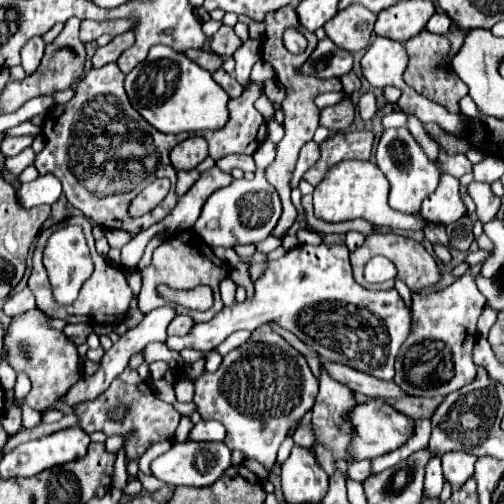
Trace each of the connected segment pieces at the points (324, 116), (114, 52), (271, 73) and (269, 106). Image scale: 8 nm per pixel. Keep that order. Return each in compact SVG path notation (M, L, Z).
M345 95L345 101L339 101L333 107L325 107L321 111L321 125L327 127L331 133L345 131L355 117L355 105L349 95Z
M129 31L129 33L125 33L125 35L113 37L113 41L111 41L109 45L97 49L97 53L93 55L93 67L103 67L103 65L107 65L107 63L117 61L119 55L133 45L133 41L135 41L135 33L133 33L133 31Z
M260 59L257 61L251 71L251 80L256 83L263 83L265 80L274 78L276 76L275 70L271 65L267 65L265 61Z
M261 95L261 97L255 101L255 109L265 117L265 121L270 121L275 113L273 104L267 99L267 95Z

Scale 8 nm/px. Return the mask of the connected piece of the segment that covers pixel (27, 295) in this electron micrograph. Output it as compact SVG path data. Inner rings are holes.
M25 287L23 291L11 295L11 297L5 301L3 311L5 311L7 315L15 317L15 315L21 315L21 313L31 311L31 309L35 309L35 307L37 307L37 305L35 305L35 301L33 301L33 293L31 293L29 287Z

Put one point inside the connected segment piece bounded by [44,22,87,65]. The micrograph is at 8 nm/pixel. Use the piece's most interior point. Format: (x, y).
(69, 37)

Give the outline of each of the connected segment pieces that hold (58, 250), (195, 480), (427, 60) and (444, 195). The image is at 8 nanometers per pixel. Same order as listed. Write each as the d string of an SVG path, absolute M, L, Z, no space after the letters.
M65 225L65 227L57 229L45 245L43 265L49 273L55 301L60 305L70 305L78 296L85 279L93 273L93 261L89 255L89 247L87 247L83 229L79 225Z
M185 441L185 443L175 443L167 453L157 457L151 463L151 475L173 487L179 487L179 485L207 487L207 485L213 485L229 465L231 465L231 451L225 443Z
M421 31L419 35L415 35L413 39L409 39L405 43L405 49L407 49L407 57L409 57L407 69L403 73L405 83L409 87L413 87L419 95L425 95L427 99L447 107L451 113L459 113L459 105L457 103L461 99L461 91L467 91L465 83L455 73L447 73L445 67L439 65L439 61L447 55L449 39L443 37L443 35L433 35L429 31Z
M451 175L441 177L441 185L431 193L421 207L421 215L429 223L439 223L439 225L449 225L457 219L461 219L467 213L465 205L461 203L459 197L459 179Z

